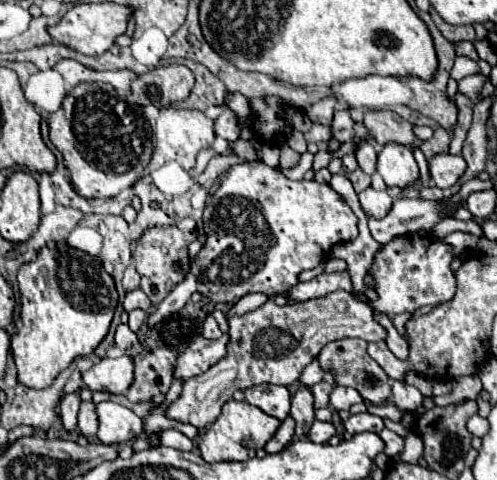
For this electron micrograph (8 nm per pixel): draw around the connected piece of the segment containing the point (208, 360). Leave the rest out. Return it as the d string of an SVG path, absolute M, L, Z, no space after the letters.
M224 333L216 341L210 341L210 339L204 339L204 337L194 337L192 343L188 345L186 353L182 353L178 357L174 377L182 377L186 381L194 375L208 371L214 363L218 363L220 359L226 357L228 343L230 343L228 333Z

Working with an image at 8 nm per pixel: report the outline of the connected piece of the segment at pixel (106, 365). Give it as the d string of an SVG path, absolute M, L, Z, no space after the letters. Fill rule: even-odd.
M126 355L116 359L102 357L86 373L82 373L82 381L90 387L90 391L124 393L134 381L132 359Z

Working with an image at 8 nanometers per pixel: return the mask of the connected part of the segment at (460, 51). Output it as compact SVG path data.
M460 41L460 43L456 43L456 55L464 55L464 57L474 59L474 61L480 59L478 53L476 53L474 43L470 43L470 41Z

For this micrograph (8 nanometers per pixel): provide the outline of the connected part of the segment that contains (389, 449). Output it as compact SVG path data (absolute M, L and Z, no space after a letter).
M384 429L384 431L380 433L380 439L386 443L386 447L384 447L384 453L386 453L388 457L394 457L394 455L398 455L398 453L402 451L404 439L402 439L402 437L398 437L396 433L392 433L390 429Z

